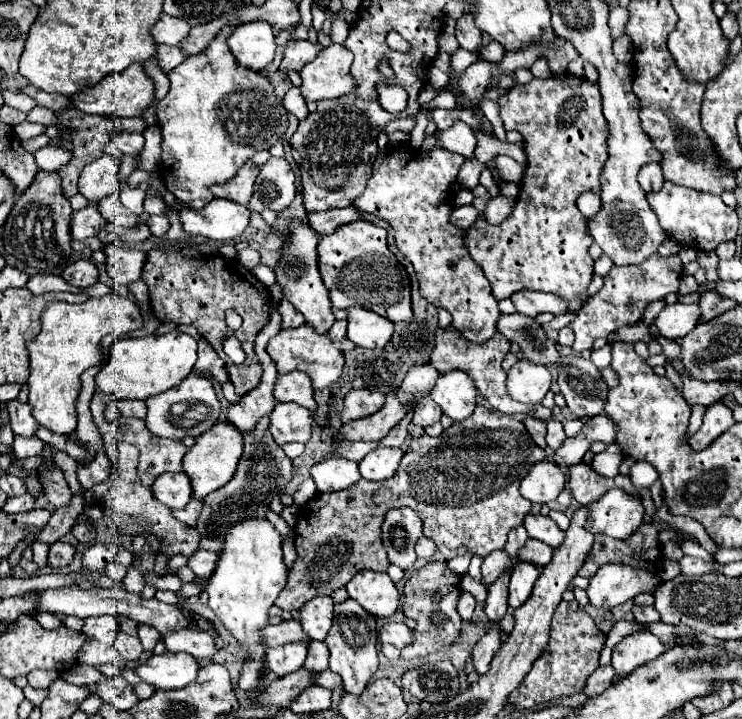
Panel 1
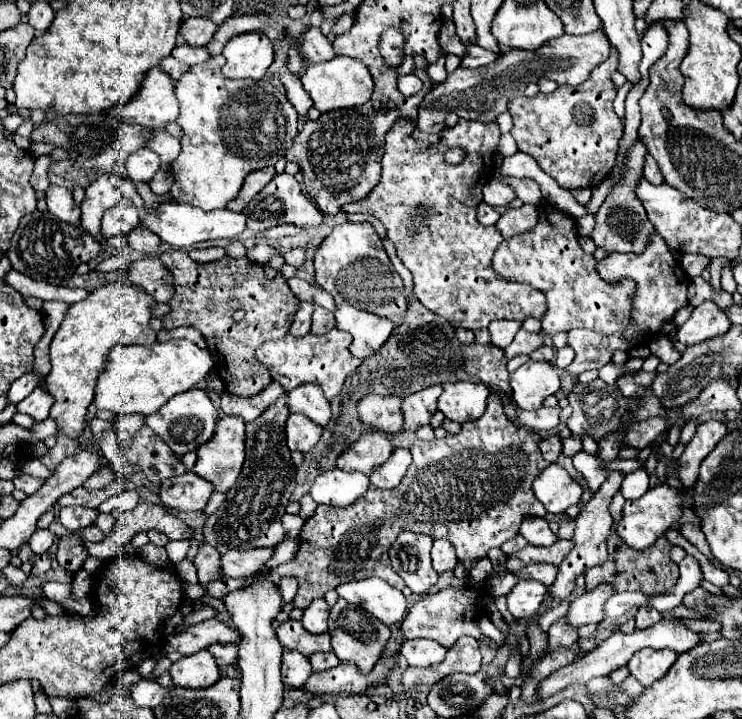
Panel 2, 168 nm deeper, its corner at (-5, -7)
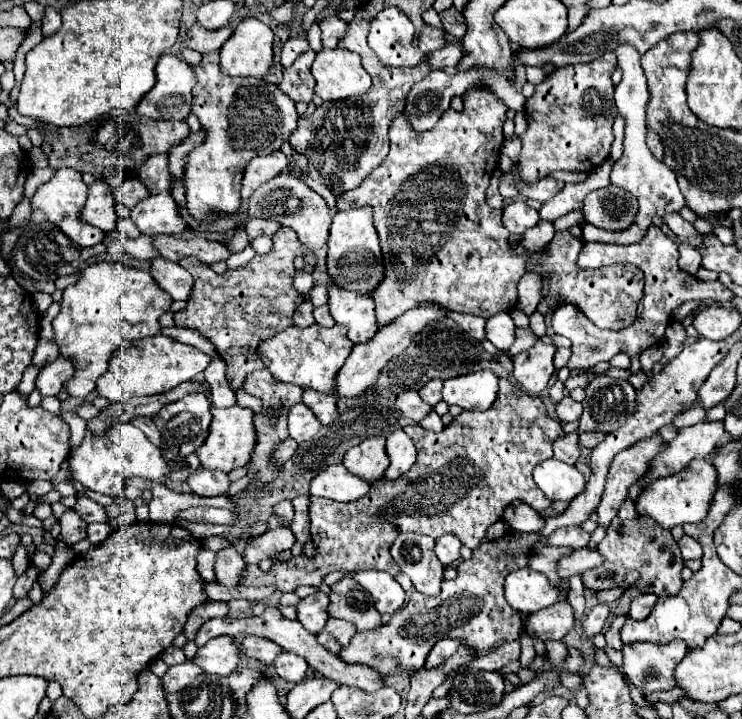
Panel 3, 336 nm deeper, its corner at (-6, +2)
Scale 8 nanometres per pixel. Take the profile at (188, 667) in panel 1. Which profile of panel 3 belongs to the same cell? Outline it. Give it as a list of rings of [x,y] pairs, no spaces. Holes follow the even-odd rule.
[[[232,636],[212,638],[204,648],[198,648],[194,664],[198,664],[206,674],[228,676],[240,664],[240,646]]]

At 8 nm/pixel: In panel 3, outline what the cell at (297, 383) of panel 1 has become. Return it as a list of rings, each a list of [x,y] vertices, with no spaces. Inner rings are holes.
[[[304,390],[302,394],[302,402],[318,416],[318,420],[328,426],[334,424],[338,418],[338,408],[336,402],[338,398],[334,398],[332,394],[320,394],[320,392],[312,392],[312,390]]]

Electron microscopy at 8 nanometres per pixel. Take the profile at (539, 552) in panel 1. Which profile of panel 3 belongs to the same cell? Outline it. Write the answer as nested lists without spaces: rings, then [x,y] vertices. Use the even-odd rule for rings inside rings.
[[[558,528],[550,538],[548,544],[552,546],[566,546],[570,550],[578,550],[588,546],[590,542],[590,534],[584,532],[582,528]]]

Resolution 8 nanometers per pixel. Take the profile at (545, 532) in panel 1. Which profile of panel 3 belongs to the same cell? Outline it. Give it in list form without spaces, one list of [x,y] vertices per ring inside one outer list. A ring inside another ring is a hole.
[[[520,500],[508,504],[508,508],[504,508],[502,516],[504,516],[504,522],[518,532],[538,532],[544,526],[542,516]]]

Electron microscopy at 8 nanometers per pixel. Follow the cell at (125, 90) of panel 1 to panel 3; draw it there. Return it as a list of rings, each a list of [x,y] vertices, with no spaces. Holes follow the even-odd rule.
[[[162,54],[156,66],[156,86],[144,96],[138,104],[138,116],[146,116],[152,120],[184,120],[192,110],[192,88],[196,84],[196,74],[192,66],[180,60],[176,54]]]

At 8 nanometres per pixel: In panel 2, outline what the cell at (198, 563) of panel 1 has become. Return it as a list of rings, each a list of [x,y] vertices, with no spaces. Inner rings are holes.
[[[231,549],[221,555],[221,577],[247,577],[247,573],[253,573],[255,569],[259,569],[259,565],[267,563],[271,555],[273,549]]]

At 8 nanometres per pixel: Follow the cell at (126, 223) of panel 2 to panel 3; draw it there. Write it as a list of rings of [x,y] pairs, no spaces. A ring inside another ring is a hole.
[[[132,176],[132,178],[126,178],[120,188],[114,192],[114,200],[116,202],[122,202],[124,206],[128,208],[134,208],[140,200],[144,200],[148,196],[148,188],[140,182],[138,176]]]

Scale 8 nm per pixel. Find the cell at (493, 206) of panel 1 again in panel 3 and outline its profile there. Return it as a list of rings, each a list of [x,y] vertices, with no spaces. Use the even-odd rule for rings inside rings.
[[[516,200],[508,206],[504,206],[504,216],[502,216],[502,222],[504,222],[504,228],[510,232],[510,234],[524,234],[528,228],[534,228],[538,224],[540,216],[534,208],[530,208],[524,200]]]

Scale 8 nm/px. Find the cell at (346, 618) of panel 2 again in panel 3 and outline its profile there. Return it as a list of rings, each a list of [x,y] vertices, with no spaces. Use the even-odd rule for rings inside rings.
[[[342,578],[340,582],[332,584],[330,590],[332,592],[330,592],[328,614],[332,618],[352,620],[358,632],[378,628],[382,624],[382,616],[374,608],[372,598],[356,580]]]

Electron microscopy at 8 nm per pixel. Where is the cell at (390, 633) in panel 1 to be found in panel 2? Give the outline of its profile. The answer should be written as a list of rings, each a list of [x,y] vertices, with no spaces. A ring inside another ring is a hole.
[[[407,639],[403,641],[399,653],[407,659],[409,665],[427,667],[427,665],[435,665],[443,661],[447,649],[443,649],[439,643],[431,639]]]

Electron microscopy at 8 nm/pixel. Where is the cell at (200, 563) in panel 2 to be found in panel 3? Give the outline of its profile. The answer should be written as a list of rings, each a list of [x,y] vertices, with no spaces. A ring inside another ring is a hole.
[[[224,548],[216,558],[216,580],[228,588],[236,588],[244,574],[246,562],[236,548]]]

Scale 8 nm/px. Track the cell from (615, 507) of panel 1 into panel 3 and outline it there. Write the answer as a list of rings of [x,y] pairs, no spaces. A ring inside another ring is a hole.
[[[700,458],[700,460],[692,460],[692,464],[688,464],[688,468],[680,470],[672,476],[656,480],[656,484],[652,484],[652,488],[642,490],[642,494],[636,502],[636,508],[638,508],[638,512],[652,516],[662,528],[670,530],[674,526],[704,520],[710,510],[716,488],[718,488],[716,468],[708,460]]]

